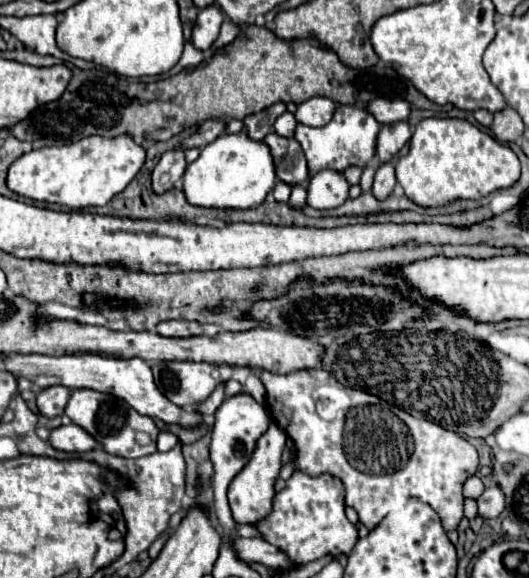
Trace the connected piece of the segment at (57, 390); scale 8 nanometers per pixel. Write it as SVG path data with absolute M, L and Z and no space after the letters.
M53 385L37 393L37 407L49 419L63 415L67 401L69 401L69 389L63 385Z

